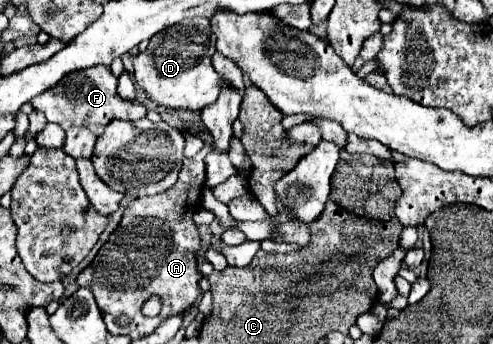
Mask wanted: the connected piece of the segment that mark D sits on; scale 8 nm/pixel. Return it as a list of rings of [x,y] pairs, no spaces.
[[[185,20],[159,32],[149,40],[145,52],[135,56],[135,82],[143,92],[159,106],[201,110],[213,104],[219,96],[219,74],[211,66],[215,52],[215,34],[211,32],[209,20]]]

